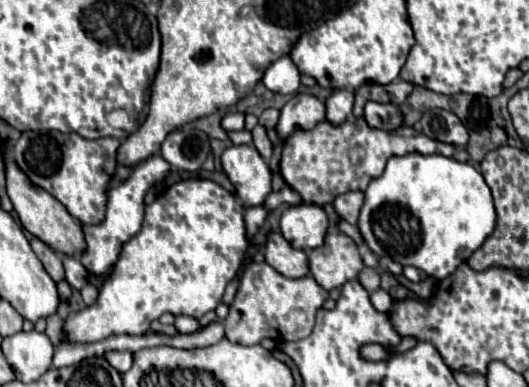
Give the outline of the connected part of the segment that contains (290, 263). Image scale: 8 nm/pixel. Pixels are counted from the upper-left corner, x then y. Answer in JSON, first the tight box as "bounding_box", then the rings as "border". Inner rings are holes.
{"bounding_box":[265,233,309,279],"border":[[[271,233],[265,245],[265,261],[283,277],[299,279],[309,275],[307,255],[303,251],[293,249],[281,233]]]}

